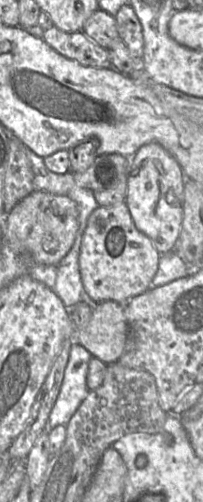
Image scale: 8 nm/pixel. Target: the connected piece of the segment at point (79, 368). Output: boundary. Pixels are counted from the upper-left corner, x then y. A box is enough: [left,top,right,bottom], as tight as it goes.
[49,341,92,429]

